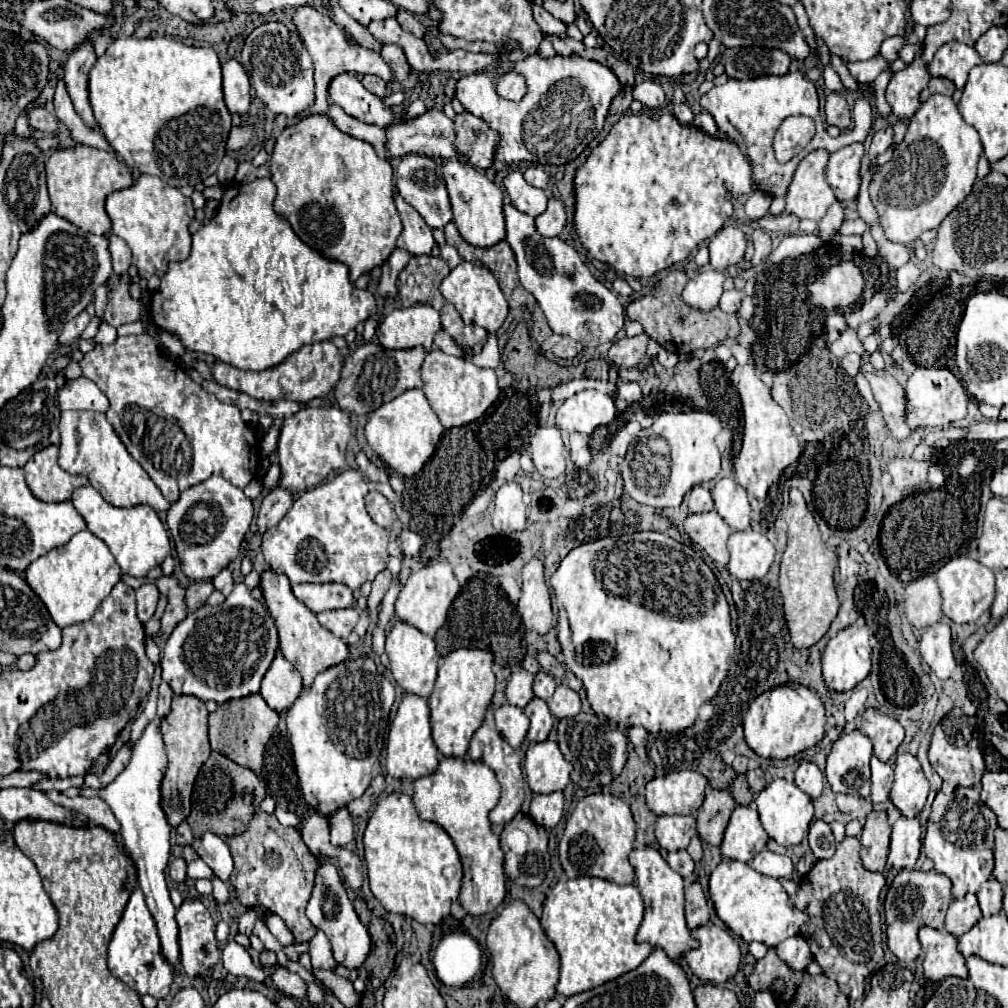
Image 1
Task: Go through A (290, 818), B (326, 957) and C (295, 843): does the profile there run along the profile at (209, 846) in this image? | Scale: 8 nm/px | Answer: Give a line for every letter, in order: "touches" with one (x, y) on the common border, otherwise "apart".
A: apart
B: apart
C: touches (231, 857)

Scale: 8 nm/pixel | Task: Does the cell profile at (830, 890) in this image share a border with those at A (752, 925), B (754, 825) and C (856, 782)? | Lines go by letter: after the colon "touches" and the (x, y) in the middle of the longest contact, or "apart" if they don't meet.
A: touches (800, 910)
B: apart
C: apart

